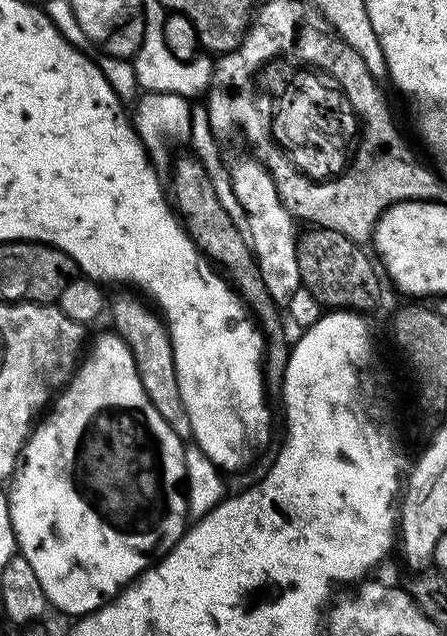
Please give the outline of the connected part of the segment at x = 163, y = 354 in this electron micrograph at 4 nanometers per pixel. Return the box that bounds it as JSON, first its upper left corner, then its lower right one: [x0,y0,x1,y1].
[108,293,192,439]

